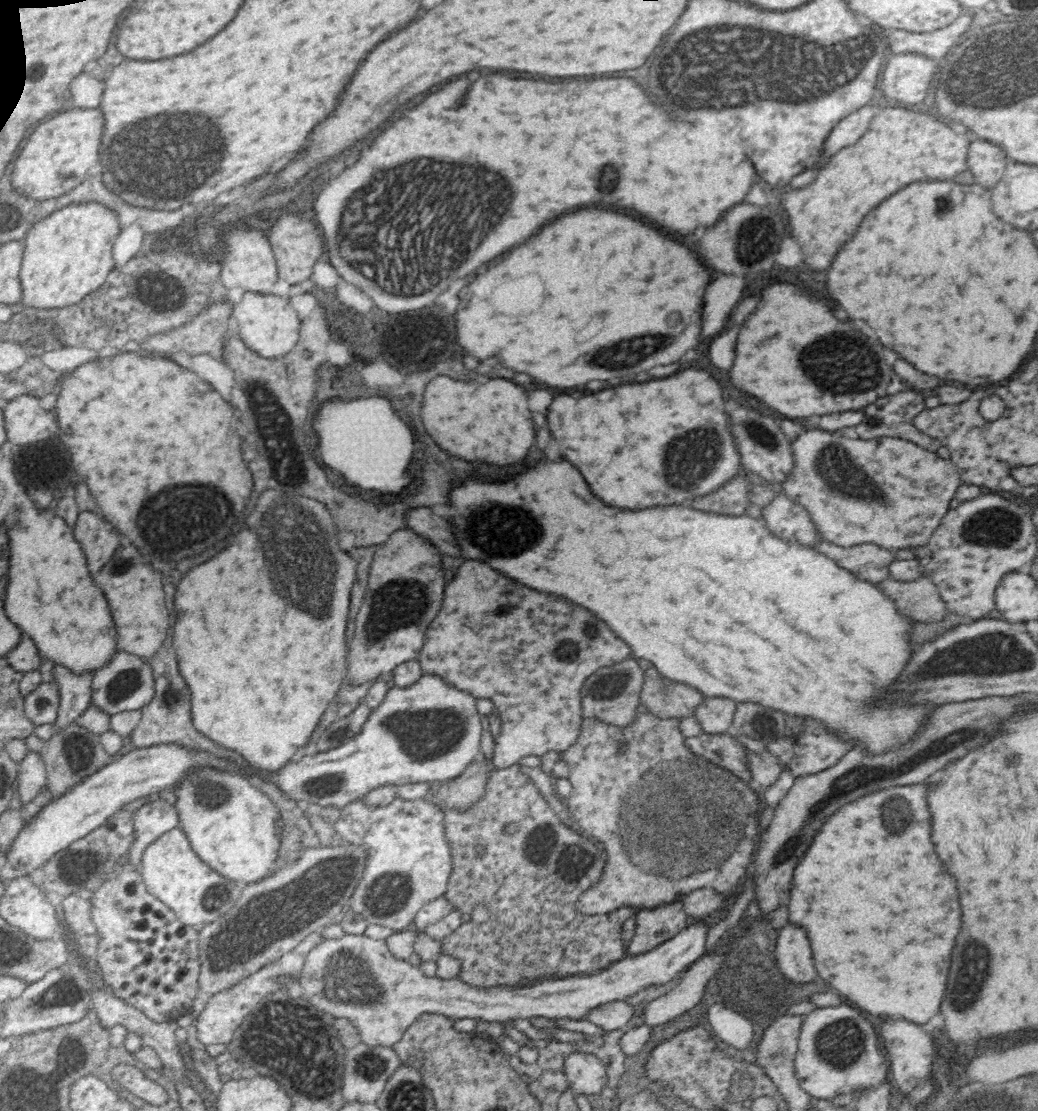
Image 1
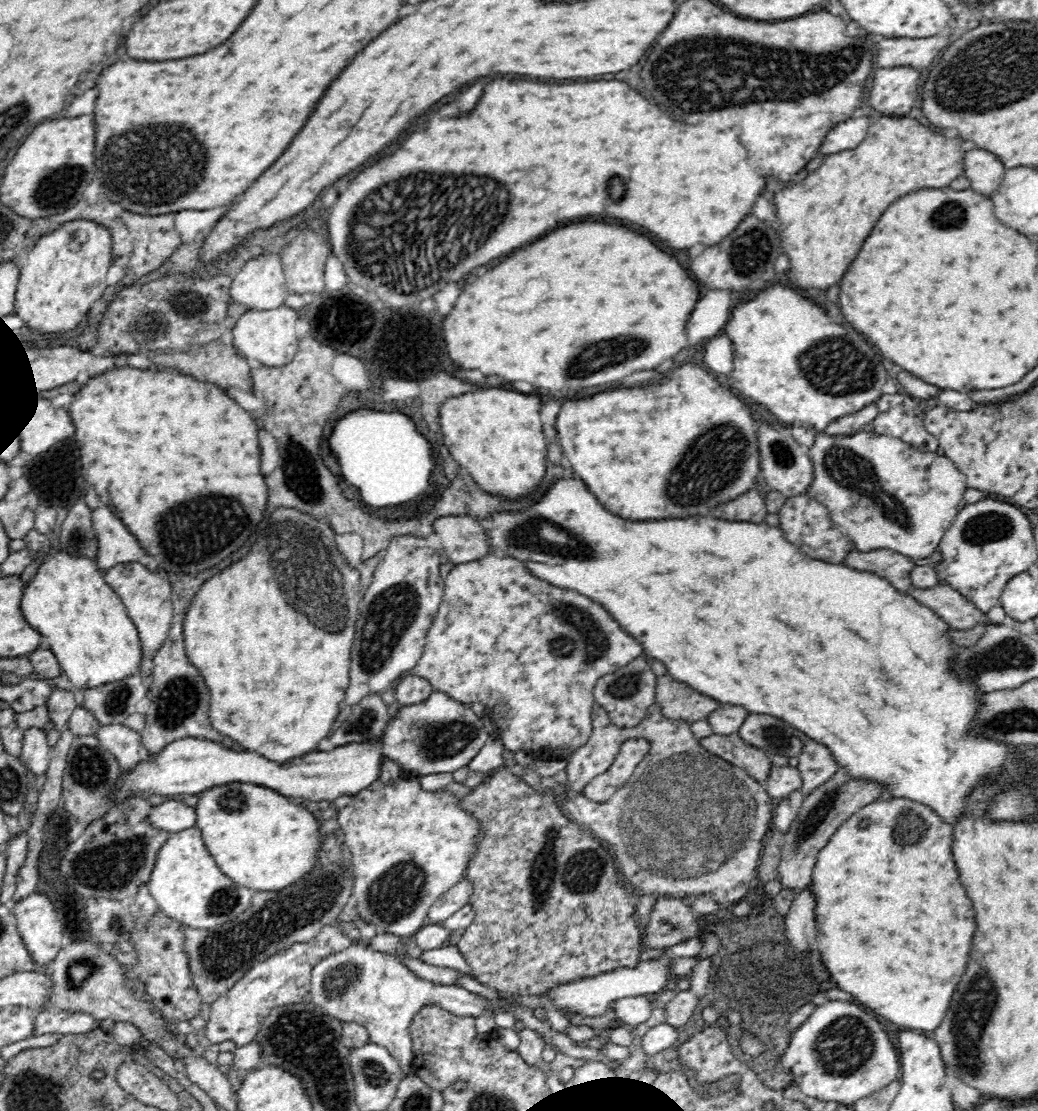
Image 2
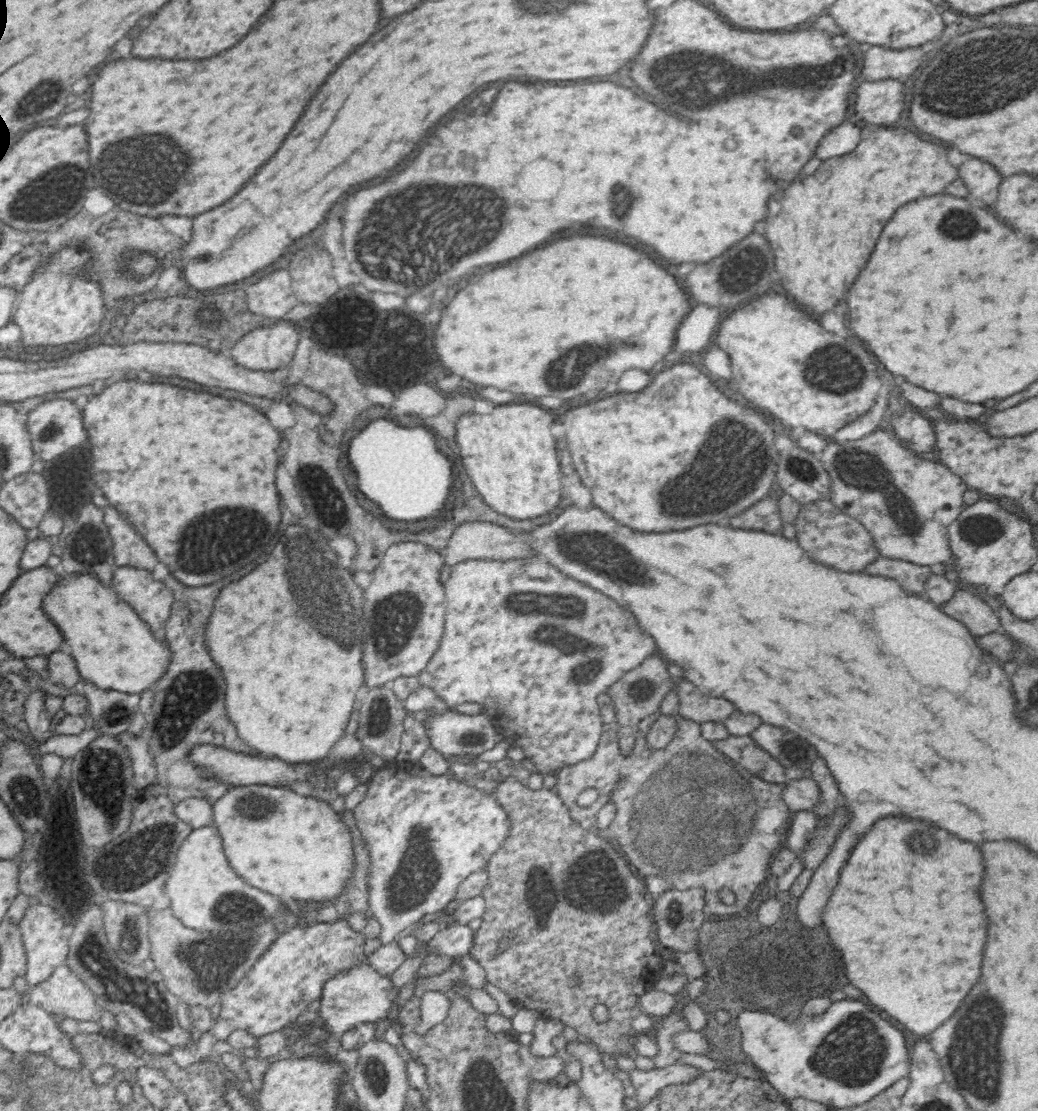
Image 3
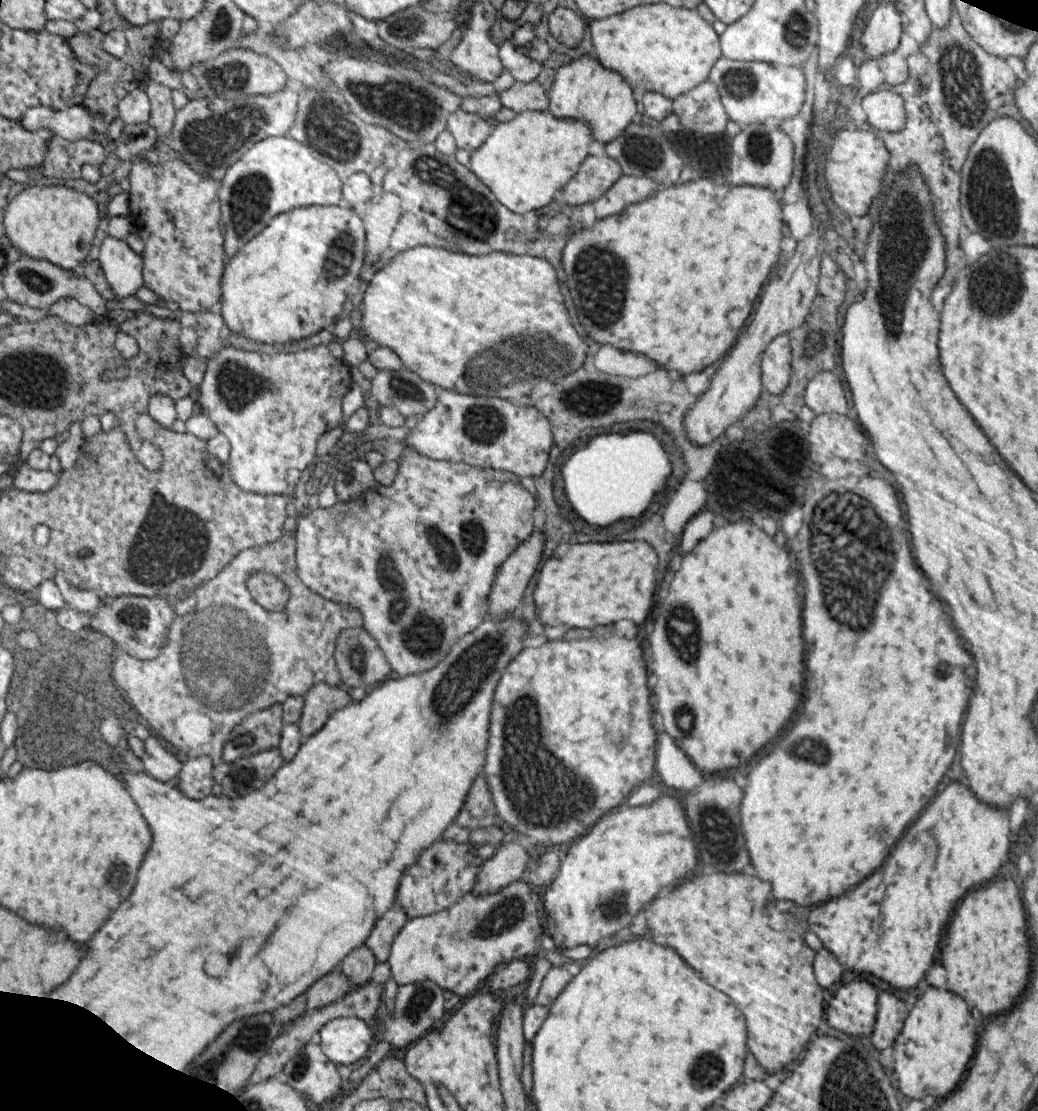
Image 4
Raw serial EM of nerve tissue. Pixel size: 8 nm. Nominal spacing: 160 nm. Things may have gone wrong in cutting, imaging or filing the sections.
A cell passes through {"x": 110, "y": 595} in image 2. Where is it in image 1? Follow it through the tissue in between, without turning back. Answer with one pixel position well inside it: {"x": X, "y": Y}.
{"x": 51, "y": 597}

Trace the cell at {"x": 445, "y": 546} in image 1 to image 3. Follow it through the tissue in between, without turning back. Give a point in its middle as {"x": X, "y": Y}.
{"x": 480, "y": 540}

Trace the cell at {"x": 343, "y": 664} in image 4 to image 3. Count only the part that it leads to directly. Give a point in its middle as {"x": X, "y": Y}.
{"x": 639, "y": 693}

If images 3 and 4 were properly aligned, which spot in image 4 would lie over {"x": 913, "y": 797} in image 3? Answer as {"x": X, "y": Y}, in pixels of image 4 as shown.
{"x": 180, "y": 869}

